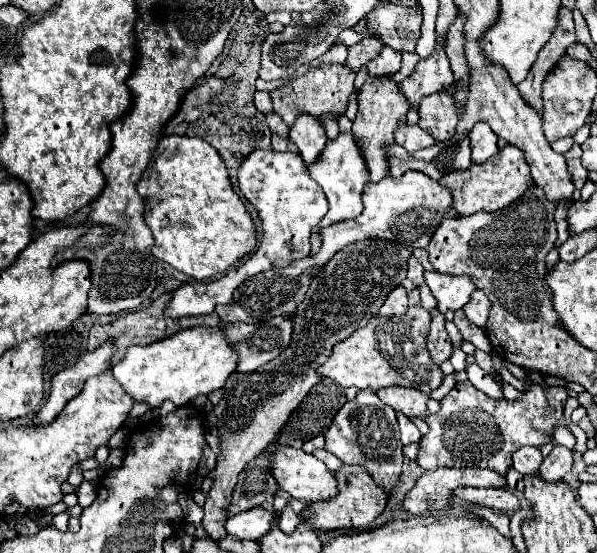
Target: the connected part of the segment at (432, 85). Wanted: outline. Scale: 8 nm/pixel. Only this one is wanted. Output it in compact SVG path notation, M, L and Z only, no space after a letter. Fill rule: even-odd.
M436 45L434 53L426 59L420 59L414 67L414 73L406 77L402 83L398 83L398 87L408 97L410 105L418 107L424 95L442 91L450 83L452 83L452 71L448 57L444 53L444 47Z

